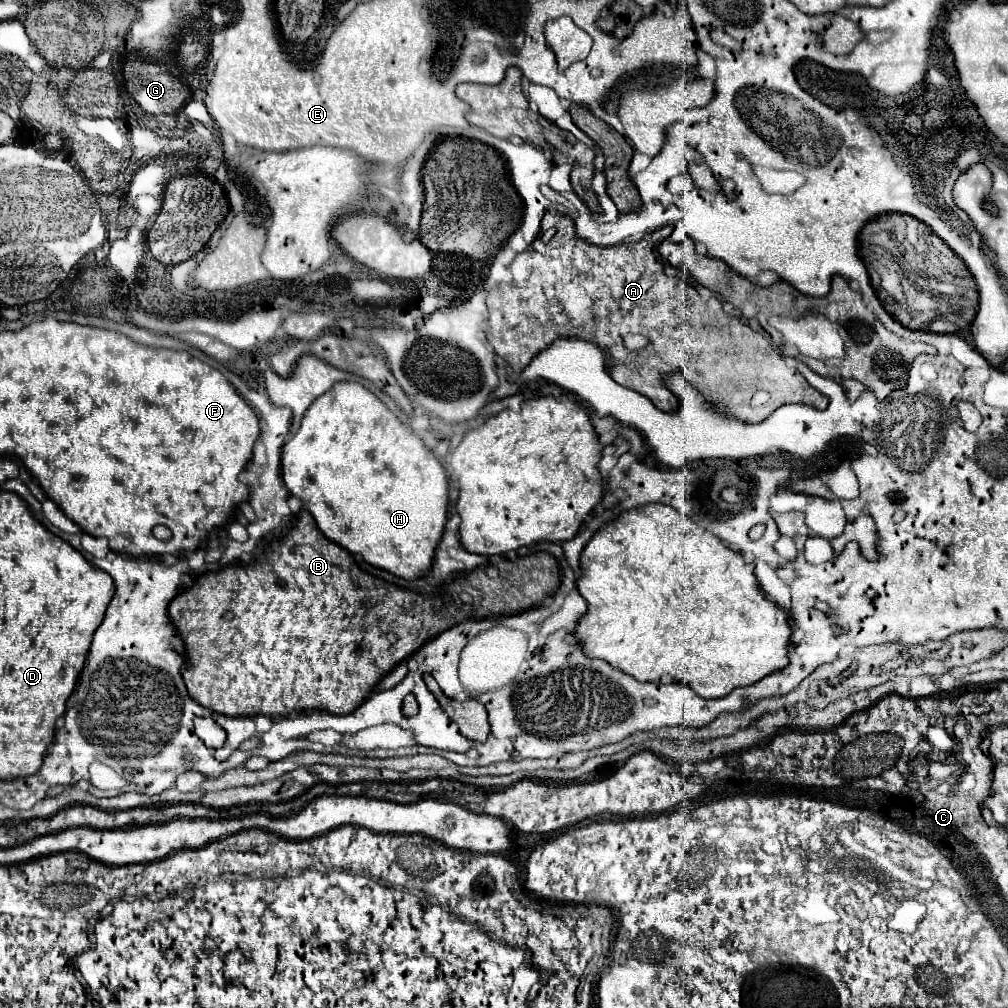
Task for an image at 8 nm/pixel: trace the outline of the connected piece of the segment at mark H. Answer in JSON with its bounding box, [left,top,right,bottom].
[281,382,449,580]

